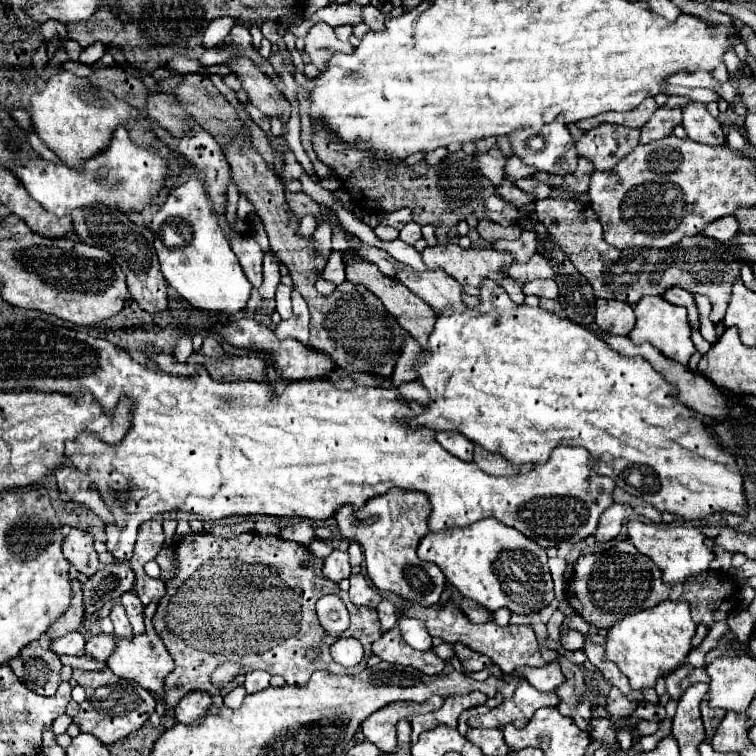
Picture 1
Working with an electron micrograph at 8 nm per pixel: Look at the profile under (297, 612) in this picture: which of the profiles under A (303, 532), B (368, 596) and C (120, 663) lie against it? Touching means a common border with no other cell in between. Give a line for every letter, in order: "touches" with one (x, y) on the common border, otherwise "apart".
A: touches (292, 541)
B: touches (358, 605)
C: touches (169, 655)

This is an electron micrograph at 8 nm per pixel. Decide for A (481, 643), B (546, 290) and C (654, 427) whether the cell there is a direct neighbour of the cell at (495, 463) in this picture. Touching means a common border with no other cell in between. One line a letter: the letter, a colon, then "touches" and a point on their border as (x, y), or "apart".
A: apart
B: apart
C: touches (499, 453)

